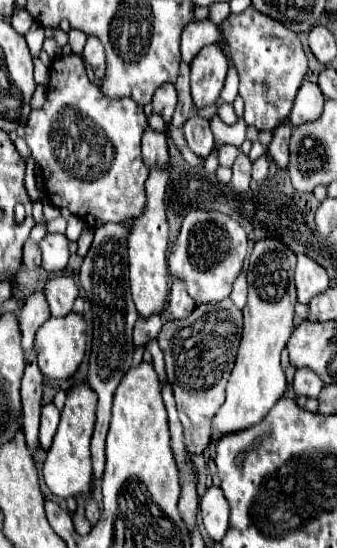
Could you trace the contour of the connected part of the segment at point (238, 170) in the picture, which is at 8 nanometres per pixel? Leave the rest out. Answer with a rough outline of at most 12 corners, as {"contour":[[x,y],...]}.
{"contour":[[239,152],[233,164],[233,188],[247,194],[251,184],[251,162]]}

